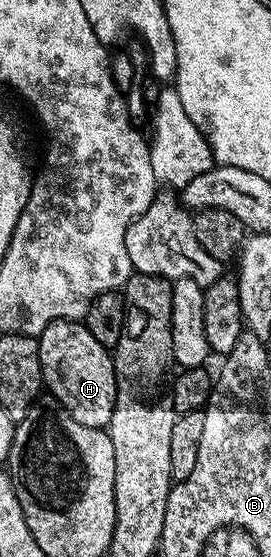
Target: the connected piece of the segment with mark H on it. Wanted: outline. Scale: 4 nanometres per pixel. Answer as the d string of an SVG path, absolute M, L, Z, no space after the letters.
M56 320L42 330L37 341L39 362L44 387L54 401L65 407L83 426L105 428L115 406L115 372L112 353L101 343L95 342L95 334L76 320Z

